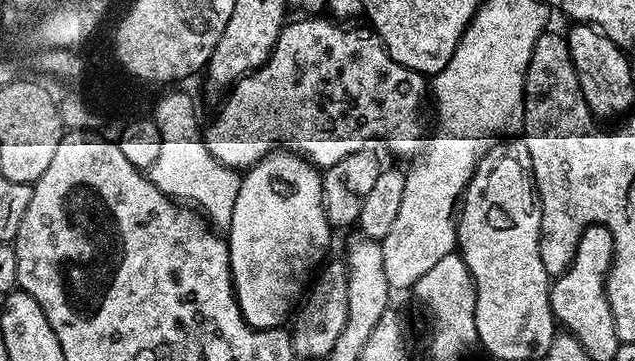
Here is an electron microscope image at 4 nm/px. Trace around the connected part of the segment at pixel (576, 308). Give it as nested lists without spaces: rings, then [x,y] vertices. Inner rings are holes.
[[[594,223],[584,229],[574,257],[562,276],[553,280],[550,289],[550,306],[554,309],[554,318],[562,323],[567,332],[579,337],[586,335],[616,336],[616,325],[612,317],[610,302],[606,296],[606,276],[614,263],[614,238],[604,225]]]

